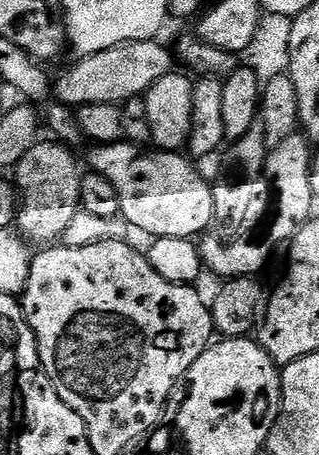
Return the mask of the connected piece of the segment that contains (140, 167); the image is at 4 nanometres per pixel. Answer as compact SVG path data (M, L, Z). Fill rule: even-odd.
M123 139L100 143L88 153L88 161L92 164L89 166L91 172L110 179L114 191L118 191L120 216L134 227L142 227L149 238L199 238L205 232L203 229L213 224L216 216L210 182L202 177L191 160L188 162L180 157L184 155L179 152L144 152L148 151Z

